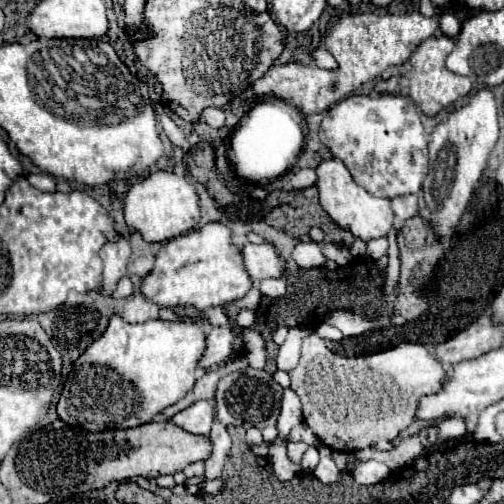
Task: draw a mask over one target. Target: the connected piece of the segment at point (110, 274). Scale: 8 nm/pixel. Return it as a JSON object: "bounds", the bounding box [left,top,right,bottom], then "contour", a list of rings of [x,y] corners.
{"bounds":[100,237,130,297],"contour":[[[120,237],[116,243],[106,243],[102,247],[102,261],[104,261],[104,273],[102,273],[102,289],[100,293],[110,297],[118,285],[118,281],[124,277],[126,273],[126,265],[130,261],[130,243],[126,237]]]}

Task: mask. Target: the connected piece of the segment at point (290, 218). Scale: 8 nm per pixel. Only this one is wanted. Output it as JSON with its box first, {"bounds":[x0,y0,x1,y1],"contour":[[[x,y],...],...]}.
{"bounds":[266,187,354,247],"contour":[[[306,187],[300,191],[300,205],[280,205],[276,211],[266,215],[266,221],[276,227],[286,231],[290,237],[306,235],[312,227],[320,227],[324,231],[326,243],[336,243],[342,247],[350,247],[354,241],[354,235],[342,227],[338,227],[330,215],[322,209],[318,201],[318,187]]]}

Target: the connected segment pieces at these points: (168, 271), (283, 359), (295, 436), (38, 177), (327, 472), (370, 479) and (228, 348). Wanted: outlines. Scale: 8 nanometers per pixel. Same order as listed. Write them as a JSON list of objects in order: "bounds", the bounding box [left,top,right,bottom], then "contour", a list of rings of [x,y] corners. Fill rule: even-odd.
[{"bounds":[140,223,252,311],"contour":[[[208,223],[202,229],[162,243],[154,269],[142,279],[140,291],[148,301],[160,307],[192,303],[196,309],[204,311],[244,297],[252,285],[244,267],[242,249],[232,241],[232,231],[222,223]]]},{"bounds":[276,327,306,373],"contour":[[[292,327],[290,329],[288,339],[280,345],[280,351],[278,351],[278,357],[276,357],[276,365],[278,365],[280,371],[290,373],[298,365],[300,343],[302,343],[304,337],[306,337],[306,331],[304,329],[300,329],[300,327]]]},{"bounds":[284,423,320,447],"contour":[[[300,423],[296,425],[284,439],[284,443],[292,443],[292,441],[304,441],[308,447],[318,447],[320,441],[318,437],[312,433],[312,429],[306,425],[306,423]]]},{"bounds":[26,174,56,192],"contour":[[[28,174],[26,178],[32,186],[41,191],[52,192],[56,190],[55,180],[48,174]]]},{"bounds":[314,455,340,485],"contour":[[[322,455],[318,467],[314,469],[314,475],[316,475],[322,483],[328,485],[328,483],[336,483],[336,481],[338,481],[338,477],[340,477],[340,469],[338,469],[336,463],[332,461],[332,457]]]},{"bounds":[346,455,390,485],"contour":[[[350,455],[346,471],[354,477],[356,483],[362,485],[374,485],[384,481],[390,475],[390,469],[384,463],[378,461],[358,461],[354,455]]]},{"bounds":[198,327,234,369],"contour":[[[212,327],[206,335],[206,353],[202,355],[202,361],[198,363],[202,369],[210,369],[214,365],[226,363],[232,355],[234,335],[230,327]]]}]

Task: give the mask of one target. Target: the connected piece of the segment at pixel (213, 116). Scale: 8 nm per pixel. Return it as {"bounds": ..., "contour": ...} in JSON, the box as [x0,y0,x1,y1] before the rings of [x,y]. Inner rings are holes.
{"bounds":[200,107,226,127],"contour":[[[212,107],[204,109],[202,115],[200,115],[200,119],[204,119],[212,127],[224,127],[226,125],[226,115],[224,115],[222,109],[212,109]]]}

